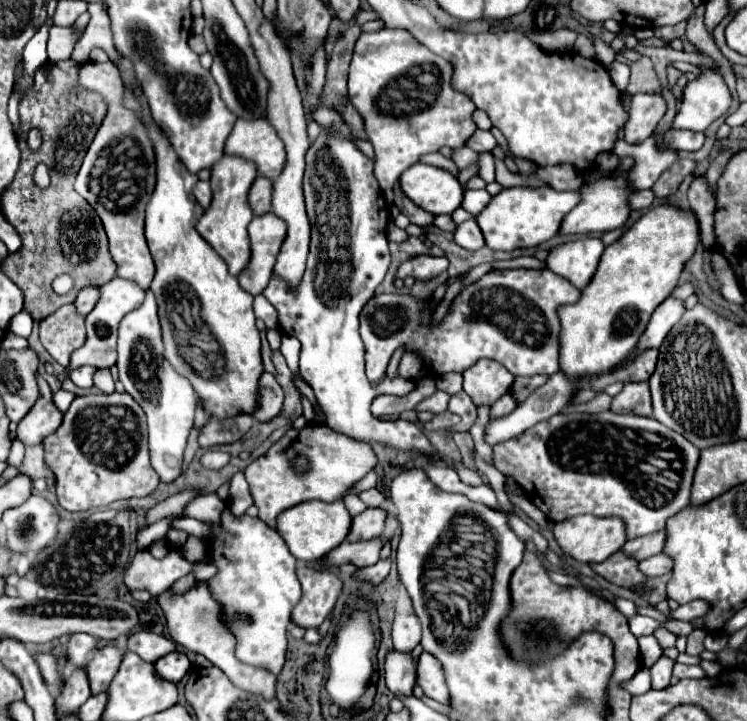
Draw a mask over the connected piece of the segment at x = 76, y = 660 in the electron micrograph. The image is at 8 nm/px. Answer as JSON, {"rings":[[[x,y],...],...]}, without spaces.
{"rings":[[[75,633],[69,637],[69,643],[65,647],[67,663],[71,663],[73,667],[85,667],[95,649],[97,649],[95,637],[91,637],[87,633]]]}

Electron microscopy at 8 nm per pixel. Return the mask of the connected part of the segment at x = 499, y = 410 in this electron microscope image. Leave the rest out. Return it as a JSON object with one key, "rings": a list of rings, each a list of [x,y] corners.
{"rings":[[[507,393],[505,397],[501,397],[493,407],[491,407],[491,419],[499,419],[499,417],[505,417],[509,415],[513,409],[515,409],[515,399],[511,393]]]}

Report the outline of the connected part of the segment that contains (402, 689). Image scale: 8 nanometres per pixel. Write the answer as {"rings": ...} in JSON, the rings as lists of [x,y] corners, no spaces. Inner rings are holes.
{"rings":[[[397,649],[387,651],[385,655],[385,679],[391,693],[411,695],[415,685],[417,665],[411,657],[411,653],[401,653]]]}

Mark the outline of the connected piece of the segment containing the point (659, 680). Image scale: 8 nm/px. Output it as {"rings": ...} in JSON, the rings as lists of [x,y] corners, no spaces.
{"rings":[[[665,655],[659,657],[659,661],[651,667],[651,685],[653,689],[665,689],[671,681],[671,675],[673,675],[673,661]]]}

